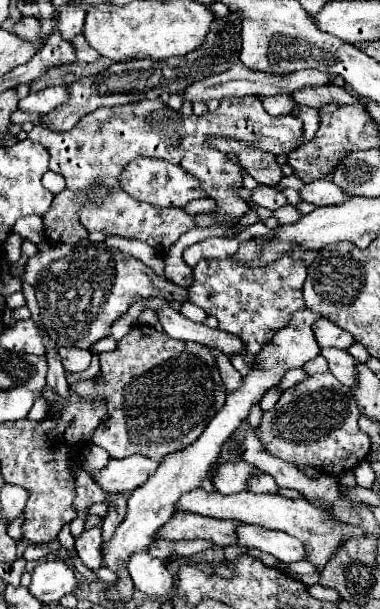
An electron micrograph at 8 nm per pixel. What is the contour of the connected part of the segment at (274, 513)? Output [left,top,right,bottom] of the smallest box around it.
[177,489,363,581]

